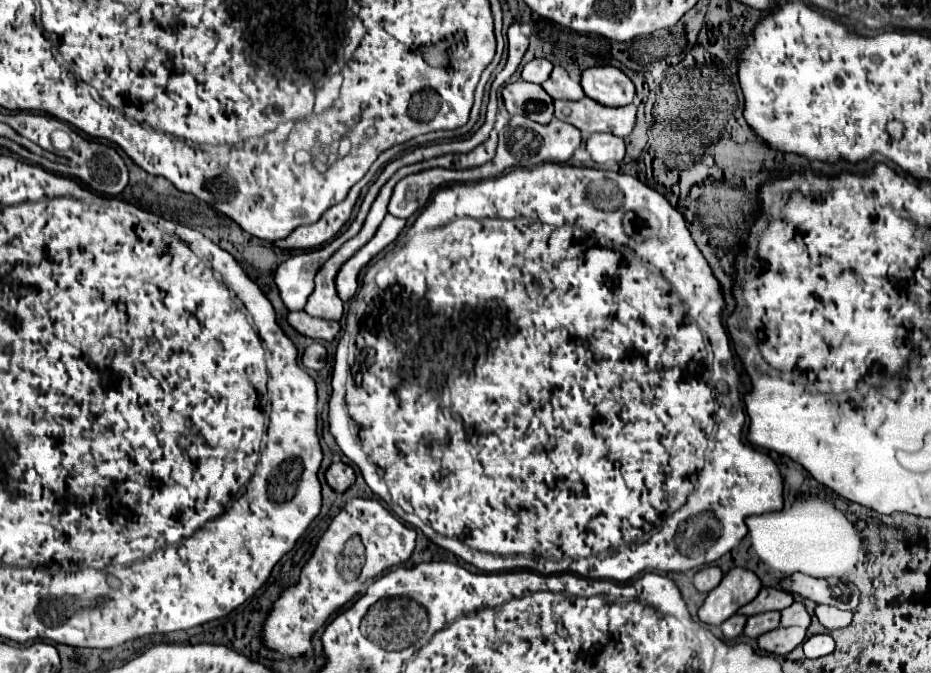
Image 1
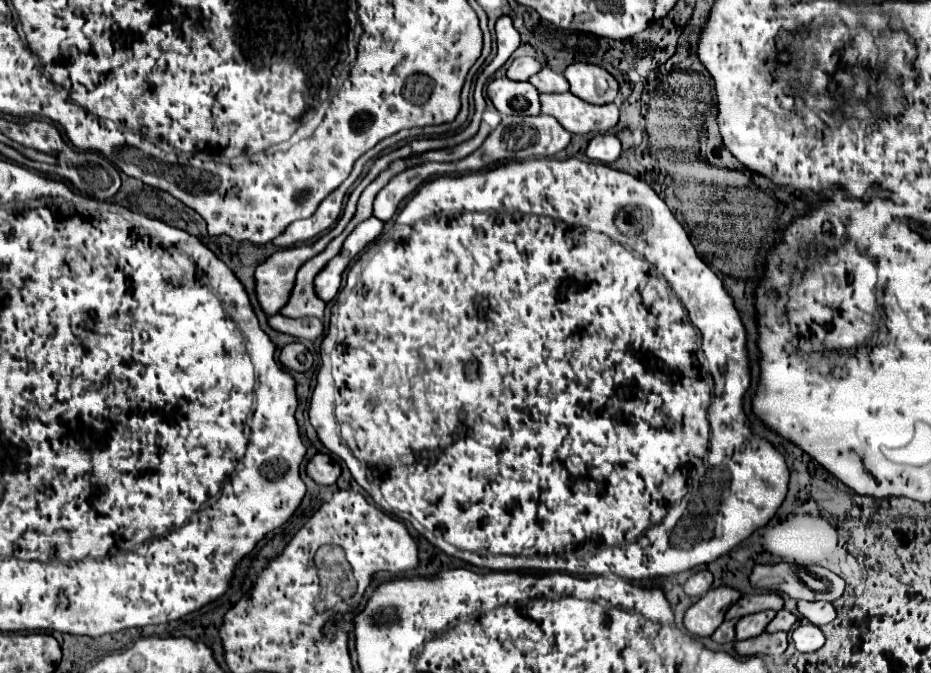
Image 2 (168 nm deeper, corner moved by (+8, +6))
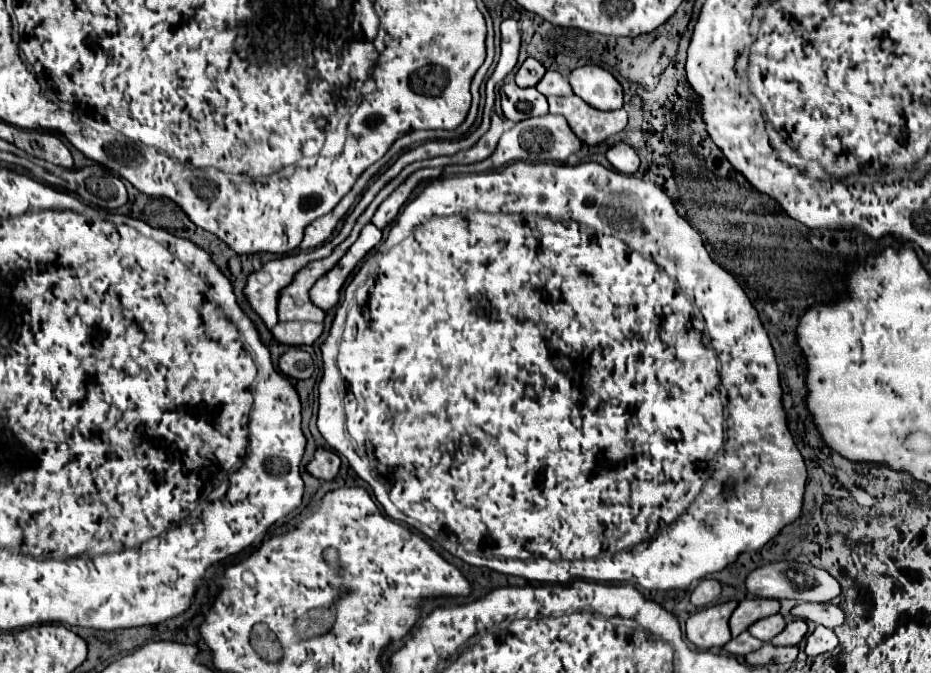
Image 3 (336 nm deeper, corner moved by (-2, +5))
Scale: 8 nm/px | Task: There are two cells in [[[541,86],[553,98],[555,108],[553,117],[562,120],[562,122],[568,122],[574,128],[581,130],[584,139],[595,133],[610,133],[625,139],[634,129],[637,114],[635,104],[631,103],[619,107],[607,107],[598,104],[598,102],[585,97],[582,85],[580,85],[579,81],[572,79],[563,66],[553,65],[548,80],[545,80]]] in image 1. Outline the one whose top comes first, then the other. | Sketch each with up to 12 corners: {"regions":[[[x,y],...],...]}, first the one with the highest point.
{"regions":[[[553,65],[541,86],[553,99],[585,98],[579,81]],[[590,98],[553,99],[553,117],[585,139],[625,139],[637,106],[607,107]]]}

